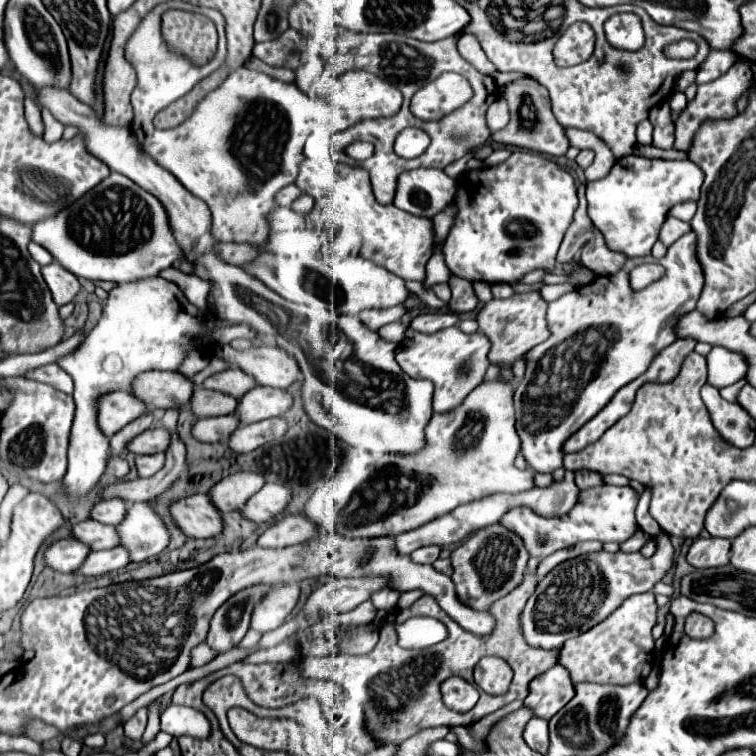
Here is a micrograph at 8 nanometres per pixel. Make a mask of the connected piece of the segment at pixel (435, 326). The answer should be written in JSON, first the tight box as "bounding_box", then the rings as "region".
{"bounding_box":[411,312,461,334],"region":[[[429,312],[429,314],[419,314],[419,316],[411,322],[411,328],[417,330],[417,332],[433,334],[433,332],[439,332],[439,330],[445,330],[445,328],[455,326],[459,320],[461,320],[459,314],[453,314],[453,312],[447,312],[447,314]]]}

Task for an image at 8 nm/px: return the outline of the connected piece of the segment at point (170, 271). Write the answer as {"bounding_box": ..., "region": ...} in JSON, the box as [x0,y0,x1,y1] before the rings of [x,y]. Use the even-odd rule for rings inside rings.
{"bounding_box":[159,268,209,308],"region":[[[167,268],[159,276],[165,280],[169,280],[169,282],[175,282],[183,290],[185,298],[193,306],[197,306],[197,308],[207,306],[207,300],[205,298],[207,298],[207,292],[209,292],[209,284],[205,280],[201,280],[201,278],[193,276],[193,274],[183,274],[183,272],[175,270],[175,268]]]}

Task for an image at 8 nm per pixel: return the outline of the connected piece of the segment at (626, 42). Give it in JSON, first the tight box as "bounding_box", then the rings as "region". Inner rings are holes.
{"bounding_box":[605,14,645,50],"region":[[[615,14],[605,22],[605,34],[607,40],[615,48],[625,50],[639,50],[645,44],[641,20],[635,18],[635,14]]]}

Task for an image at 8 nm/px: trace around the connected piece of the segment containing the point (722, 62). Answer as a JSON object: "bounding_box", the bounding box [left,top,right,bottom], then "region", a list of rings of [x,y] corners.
{"bounding_box":[697,50,735,84],"region":[[[711,50],[709,58],[697,70],[697,84],[717,80],[719,76],[723,76],[731,68],[733,62],[735,62],[735,56],[731,52],[727,52],[727,50]]]}

